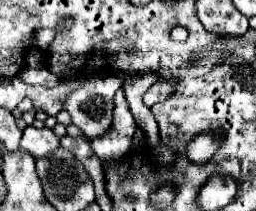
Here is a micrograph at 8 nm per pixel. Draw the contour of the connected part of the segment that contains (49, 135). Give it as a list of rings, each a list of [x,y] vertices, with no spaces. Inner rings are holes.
[[[27,126],[25,132],[23,132],[19,148],[29,152],[35,160],[39,160],[39,158],[45,158],[45,156],[53,154],[59,148],[59,138],[49,128],[37,130],[33,126]]]

